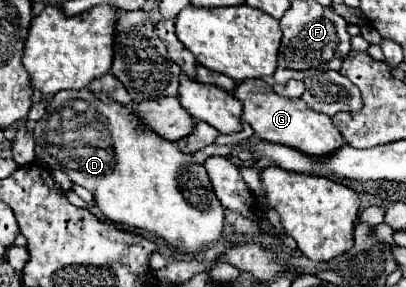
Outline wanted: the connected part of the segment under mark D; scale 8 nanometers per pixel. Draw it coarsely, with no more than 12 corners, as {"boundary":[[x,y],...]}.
{"boundary":[[89,88],[35,154],[107,220],[189,254],[221,238],[205,166]]}

